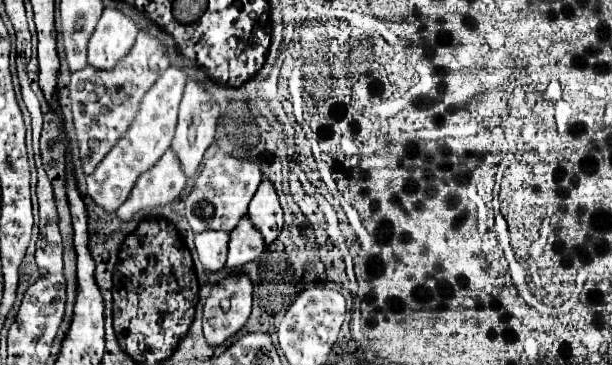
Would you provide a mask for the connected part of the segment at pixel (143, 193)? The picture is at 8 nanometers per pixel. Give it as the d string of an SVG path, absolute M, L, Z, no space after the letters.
M168 148L164 156L136 180L130 198L116 210L116 214L122 222L128 222L144 208L172 204L180 198L184 184L186 174L180 168L180 160L172 148Z

